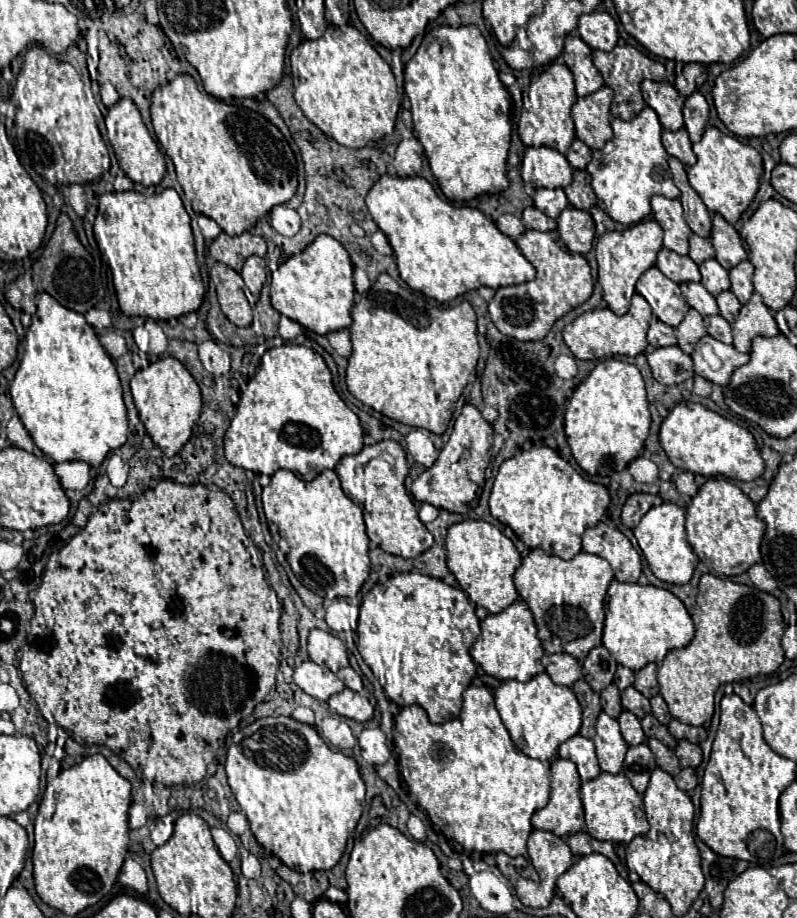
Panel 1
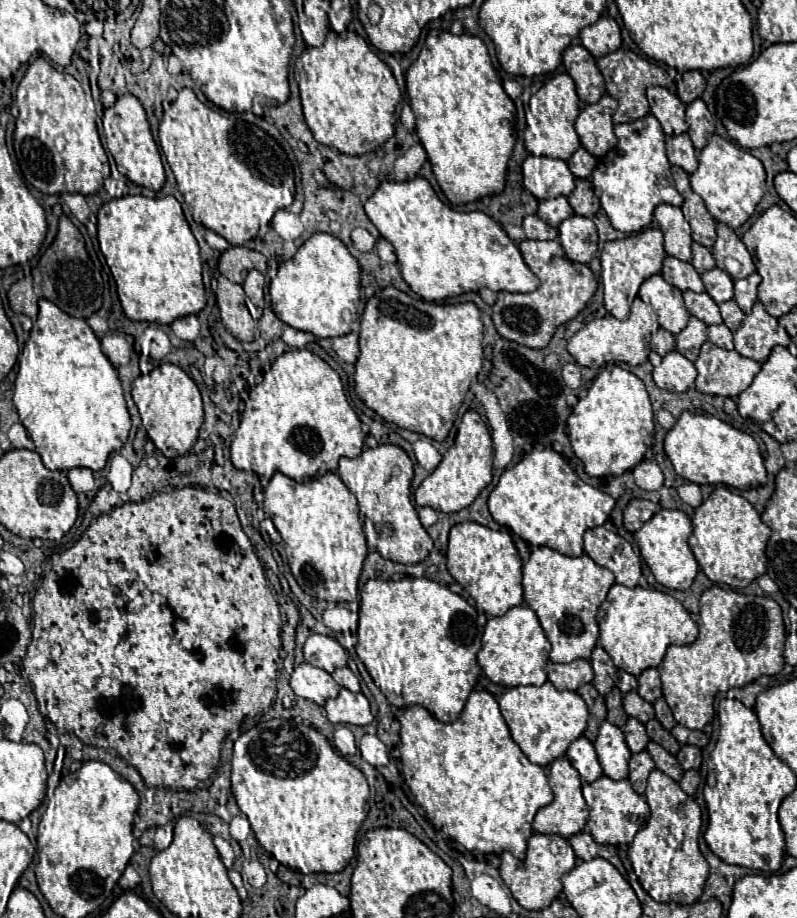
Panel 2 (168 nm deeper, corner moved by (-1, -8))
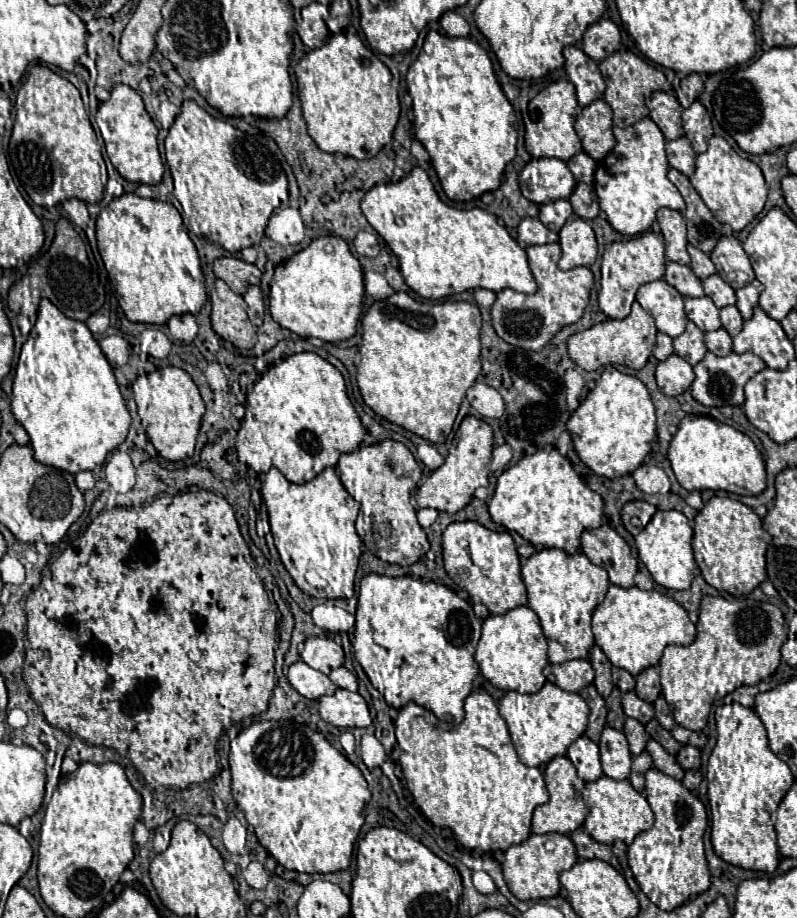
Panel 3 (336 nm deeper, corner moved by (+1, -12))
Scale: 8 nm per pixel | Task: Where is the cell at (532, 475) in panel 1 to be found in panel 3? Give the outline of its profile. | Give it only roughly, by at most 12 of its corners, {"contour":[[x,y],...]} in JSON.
{"contour":[[556,448],[498,476],[490,516],[534,546],[580,550],[604,500]]}

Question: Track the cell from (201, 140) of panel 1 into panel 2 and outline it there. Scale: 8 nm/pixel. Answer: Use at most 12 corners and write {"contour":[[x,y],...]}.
{"contour":[[192,88],[158,140],[194,220],[232,246],[294,202],[280,144]]}

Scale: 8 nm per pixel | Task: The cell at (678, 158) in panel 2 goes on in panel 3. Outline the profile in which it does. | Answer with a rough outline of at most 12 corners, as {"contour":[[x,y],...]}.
{"contour":[[686,136],[666,144],[668,162],[686,176],[694,174],[696,152]]}

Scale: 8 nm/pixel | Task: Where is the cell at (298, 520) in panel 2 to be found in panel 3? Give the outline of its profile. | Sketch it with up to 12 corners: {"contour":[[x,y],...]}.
{"contour":[[336,470],[264,476],[274,546],[314,598],[352,598],[360,504]]}

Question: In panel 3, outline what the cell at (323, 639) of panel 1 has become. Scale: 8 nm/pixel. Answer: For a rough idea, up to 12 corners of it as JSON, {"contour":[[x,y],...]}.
{"contour":[[326,636],[304,642],[302,660],[330,674],[344,664],[342,646]]}

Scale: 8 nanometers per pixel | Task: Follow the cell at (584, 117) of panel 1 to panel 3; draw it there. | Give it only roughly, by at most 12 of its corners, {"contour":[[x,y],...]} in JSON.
{"contour":[[602,98],[584,106],[576,132],[584,152],[602,160],[616,144],[612,108]]}

